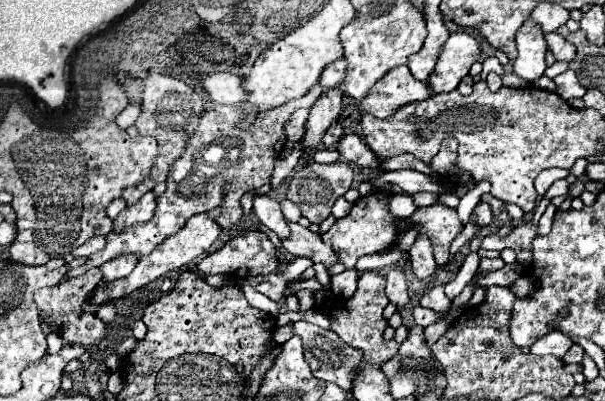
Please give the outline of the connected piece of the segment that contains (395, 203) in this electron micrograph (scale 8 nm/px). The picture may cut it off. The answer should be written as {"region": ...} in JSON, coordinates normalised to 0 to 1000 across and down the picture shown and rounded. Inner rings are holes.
{"region":[[[650,484],[646,489],[646,524],[653,539],[679,539],[686,529],[686,504],[679,489],[669,484]]]}

